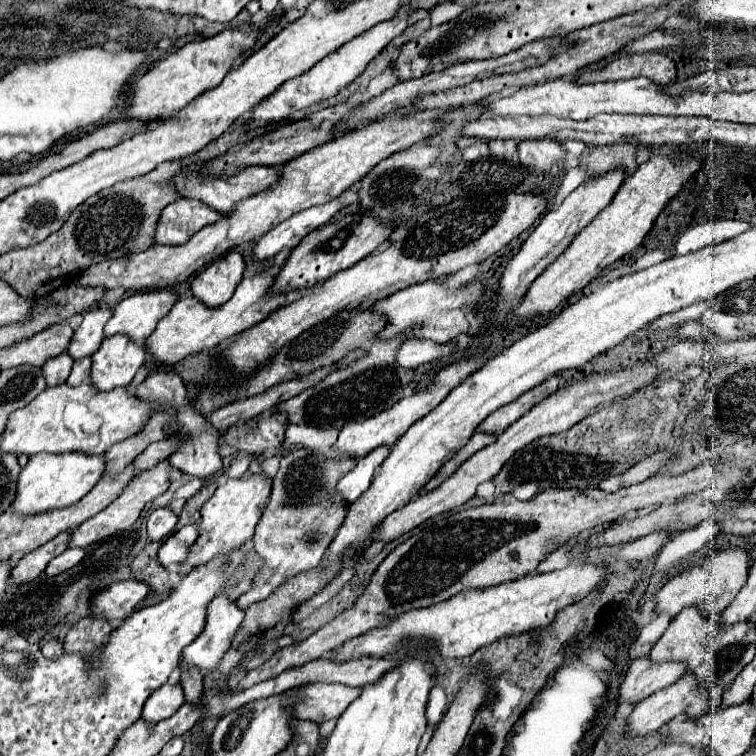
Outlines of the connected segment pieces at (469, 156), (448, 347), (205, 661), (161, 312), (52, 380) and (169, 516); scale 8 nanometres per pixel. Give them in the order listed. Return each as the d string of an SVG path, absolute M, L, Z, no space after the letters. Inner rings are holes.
M477 140L475 144L471 144L471 146L467 146L465 150L463 150L463 160L467 162L475 162L483 158L487 158L490 156L489 147L485 142L481 142L481 140Z
M413 338L413 340L407 340L399 354L397 354L397 362L405 368L417 368L419 364L425 364L425 362L433 362L437 358L445 358L453 352L457 352L459 348L453 346L451 342L447 344L437 344L437 342L431 342L431 340L423 340L423 338Z
M219 592L207 604L203 632L183 650L185 666L195 666L203 674L217 670L223 654L231 646L231 636L235 636L241 622L243 612L237 608L237 602L229 600L225 592Z
M161 288L149 292L137 292L121 300L111 320L105 326L105 336L127 334L135 342L145 342L155 330L157 322L169 314L171 306L177 302L177 288Z
M63 352L61 356L55 356L55 358L49 358L45 364L43 364L43 374L45 374L45 380L49 386L57 386L57 384L65 384L69 374L71 374L71 368L73 368L73 358L69 356L69 352Z
M169 506L153 510L149 514L149 520L147 520L149 538L151 540L161 540L161 538L169 536L175 530L175 524L177 524L177 516L171 512Z

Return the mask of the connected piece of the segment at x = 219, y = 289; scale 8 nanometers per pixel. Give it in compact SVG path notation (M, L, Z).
M235 250L219 256L215 262L211 262L205 270L201 270L193 282L191 282L191 290L195 294L197 300L201 300L207 306L221 306L225 304L241 276L243 276L245 264L243 264L243 256Z

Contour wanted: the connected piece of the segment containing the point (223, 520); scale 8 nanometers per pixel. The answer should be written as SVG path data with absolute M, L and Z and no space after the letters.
M253 474L247 480L229 478L223 486L219 486L215 494L201 508L199 536L195 544L189 546L185 560L179 564L179 574L187 576L195 568L199 568L201 564L209 564L217 556L223 556L227 560L227 556L233 550L241 548L247 540L251 540L255 534L255 526L265 510L265 502L269 494L271 494L271 482L265 474Z

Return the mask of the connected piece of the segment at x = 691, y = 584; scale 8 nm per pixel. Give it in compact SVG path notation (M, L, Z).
M731 546L725 550L717 550L711 556L705 558L705 562L701 566L695 566L675 578L671 578L663 590L657 594L657 604L655 610L661 612L669 612L669 614L679 614L685 606L695 604L701 608L701 612L705 616L713 616L723 612L733 598L739 594L739 590L743 588L743 584L747 582L749 576L749 552L741 546Z

